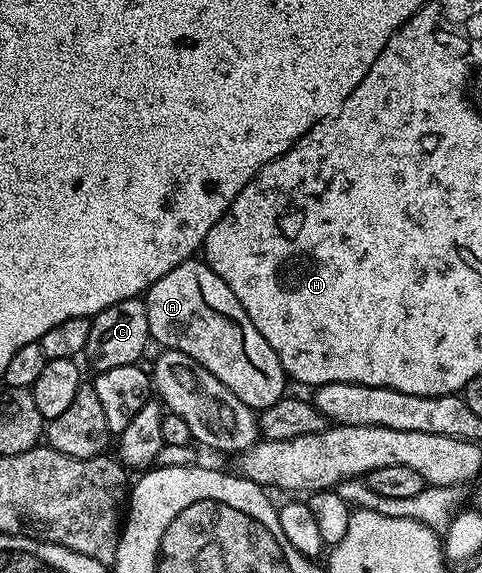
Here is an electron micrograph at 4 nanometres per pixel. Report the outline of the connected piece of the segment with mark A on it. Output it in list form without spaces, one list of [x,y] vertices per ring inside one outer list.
[[[192,258],[181,262],[181,266],[173,266],[169,274],[157,278],[145,293],[145,303],[149,314],[149,330],[151,340],[159,343],[160,349],[181,350],[181,354],[189,354],[213,378],[217,378],[226,388],[233,390],[241,402],[252,410],[262,410],[276,404],[288,391],[289,377],[284,372],[277,354],[273,354],[273,346],[261,338],[257,326],[245,314],[241,302],[237,302],[237,294],[217,278],[217,274],[202,259]]]

